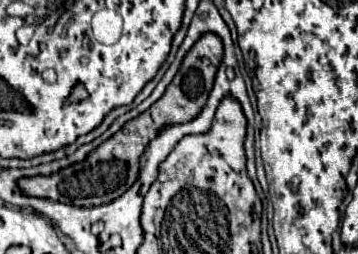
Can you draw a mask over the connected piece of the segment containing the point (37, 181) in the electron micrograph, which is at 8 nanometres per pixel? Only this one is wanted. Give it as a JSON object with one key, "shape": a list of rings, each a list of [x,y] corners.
{"shape":[[[205,33],[193,49],[187,53],[187,57],[181,63],[179,73],[163,93],[163,97],[153,103],[145,113],[131,119],[123,125],[121,131],[117,131],[109,141],[101,143],[83,163],[69,165],[61,169],[55,175],[49,177],[25,177],[19,181],[19,187],[25,195],[31,197],[47,197],[59,203],[69,203],[77,207],[95,207],[111,203],[113,199],[121,197],[139,177],[139,159],[145,153],[147,145],[159,135],[163,127],[179,125],[195,119],[203,107],[207,105],[209,93],[213,89],[213,81],[217,75],[217,69],[223,61],[223,45],[221,39],[213,33]]]}

